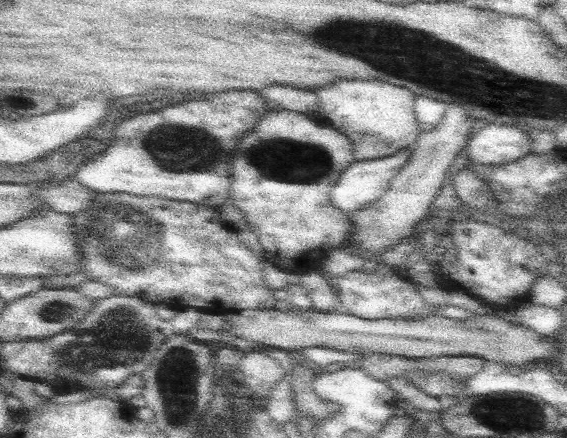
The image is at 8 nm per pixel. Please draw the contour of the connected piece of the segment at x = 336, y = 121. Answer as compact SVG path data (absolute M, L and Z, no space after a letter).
M337 79L331 85L315 89L315 93L319 97L319 108L312 117L317 123L334 127L349 137L355 161L395 155L415 144L421 133L414 111L415 94L407 87L397 87L381 79Z

